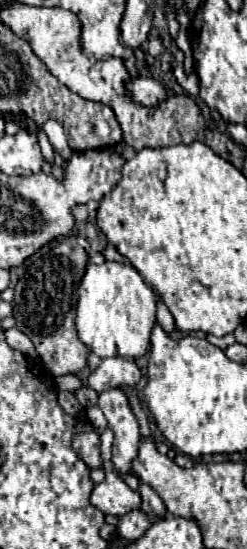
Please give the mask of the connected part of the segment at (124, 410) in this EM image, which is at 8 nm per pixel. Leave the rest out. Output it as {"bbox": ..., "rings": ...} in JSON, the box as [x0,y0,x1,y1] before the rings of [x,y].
{"bbox":[97,388,141,476],"rings":[[[119,388],[101,392],[97,406],[103,410],[109,422],[109,428],[115,432],[113,456],[111,456],[115,472],[119,476],[133,474],[133,460],[137,458],[141,436],[139,436],[139,426],[129,408],[125,392]]]}

